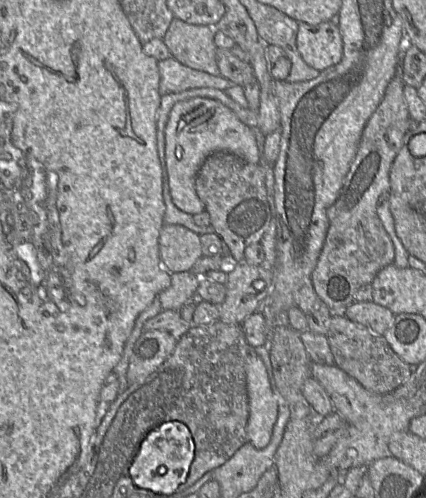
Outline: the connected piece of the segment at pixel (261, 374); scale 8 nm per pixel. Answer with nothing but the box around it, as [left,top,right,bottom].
[245,349,278,449]

